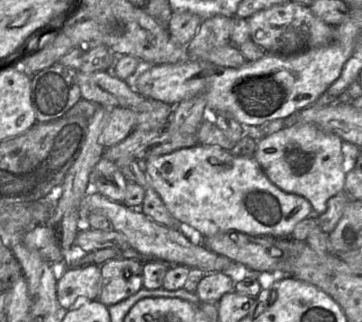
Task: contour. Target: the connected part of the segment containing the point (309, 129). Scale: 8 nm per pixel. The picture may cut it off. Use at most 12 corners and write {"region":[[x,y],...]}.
{"region":[[312,124],[261,137],[253,157],[320,215],[342,192],[343,140]]}

